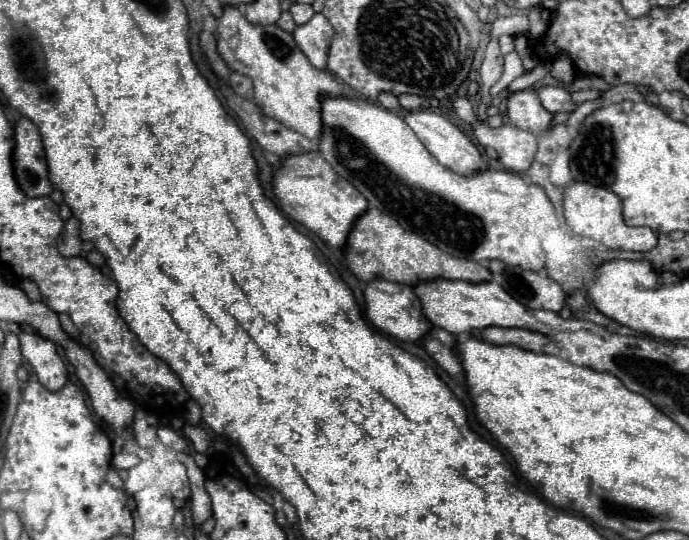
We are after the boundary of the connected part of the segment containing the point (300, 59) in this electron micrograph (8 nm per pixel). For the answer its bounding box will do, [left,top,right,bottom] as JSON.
[217,6,345,138]

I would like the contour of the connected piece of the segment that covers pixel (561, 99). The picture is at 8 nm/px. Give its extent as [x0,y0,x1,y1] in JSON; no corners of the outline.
[537,86,577,112]

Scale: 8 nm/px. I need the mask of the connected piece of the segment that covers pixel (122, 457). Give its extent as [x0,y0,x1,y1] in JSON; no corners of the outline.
[111,452,139,470]

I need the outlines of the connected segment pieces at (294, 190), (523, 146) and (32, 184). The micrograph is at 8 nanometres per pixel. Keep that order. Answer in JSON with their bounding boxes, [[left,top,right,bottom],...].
[[275,152,367,248],[475,124,537,174],[13,118,53,196]]

